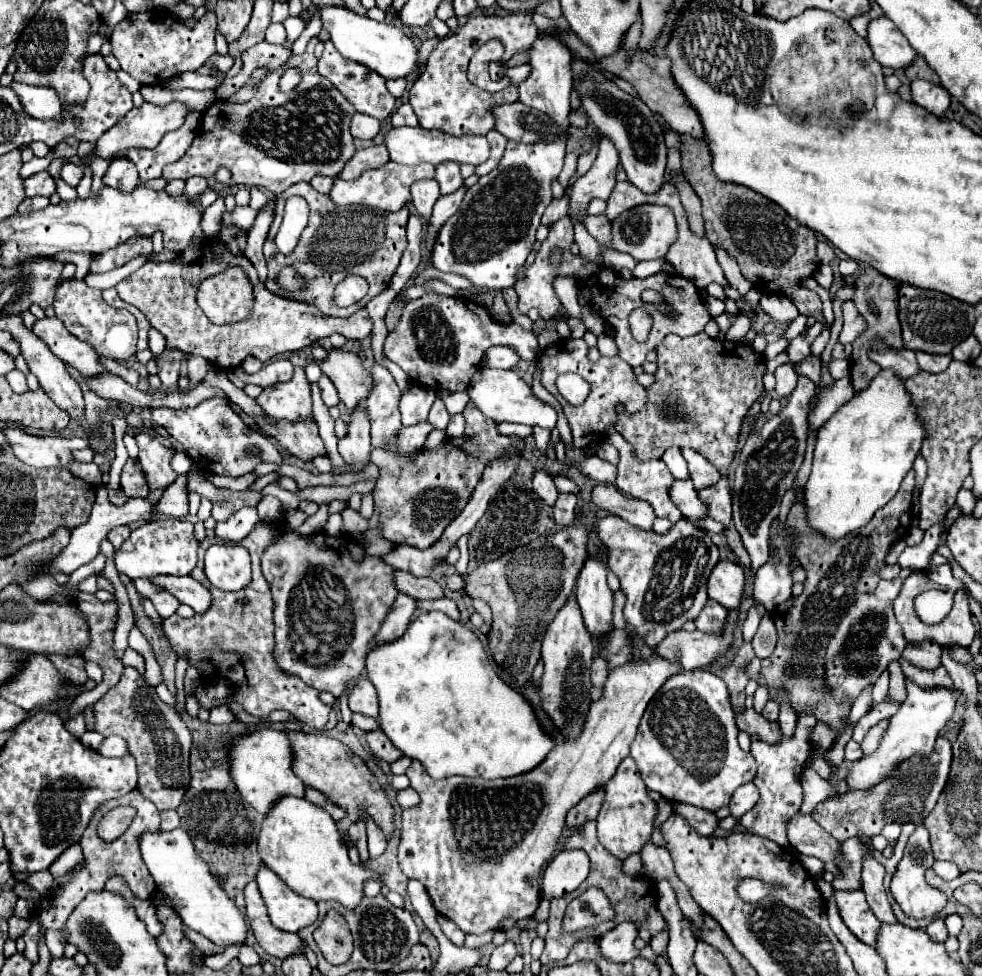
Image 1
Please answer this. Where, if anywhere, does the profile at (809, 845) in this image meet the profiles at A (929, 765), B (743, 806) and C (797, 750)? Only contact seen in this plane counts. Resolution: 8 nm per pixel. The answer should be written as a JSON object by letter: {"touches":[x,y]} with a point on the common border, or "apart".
{"A":{"touches":[825,829]},"B":"apart","C":{"touches":[786,830]}}

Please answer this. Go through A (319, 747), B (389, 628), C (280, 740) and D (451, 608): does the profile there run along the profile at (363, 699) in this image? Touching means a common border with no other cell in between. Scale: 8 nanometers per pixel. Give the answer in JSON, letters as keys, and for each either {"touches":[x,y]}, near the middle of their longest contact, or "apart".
{"A":"apart","B":"apart","C":"apart","D":"apart"}

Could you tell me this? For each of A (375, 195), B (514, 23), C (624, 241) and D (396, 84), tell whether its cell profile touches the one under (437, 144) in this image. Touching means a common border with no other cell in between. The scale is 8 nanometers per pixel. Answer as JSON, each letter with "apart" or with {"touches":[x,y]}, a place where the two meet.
{"A":{"touches":[413,165]},"B":{"touches":[449,133]},"C":"apart","D":"apart"}

